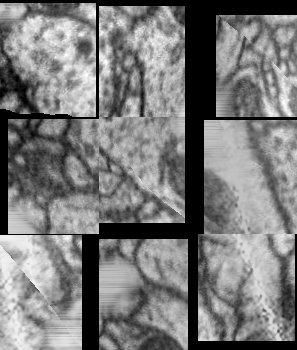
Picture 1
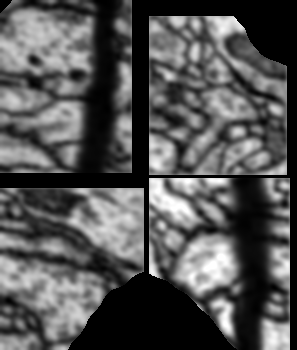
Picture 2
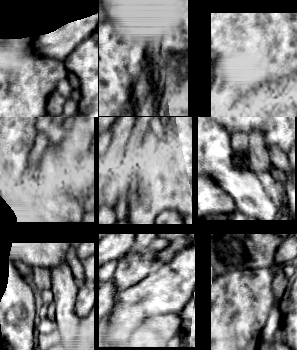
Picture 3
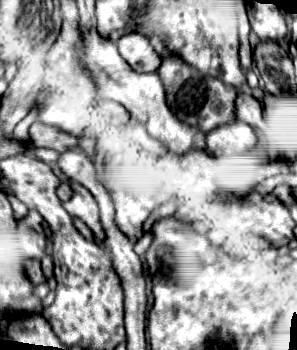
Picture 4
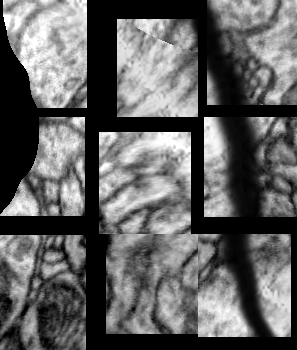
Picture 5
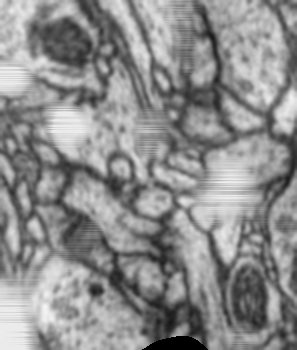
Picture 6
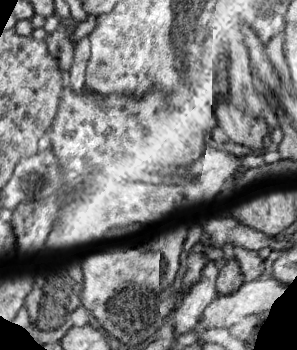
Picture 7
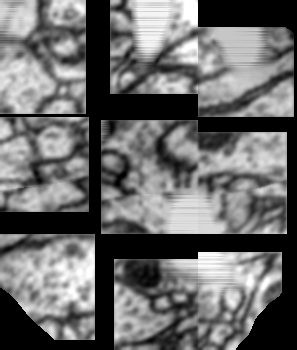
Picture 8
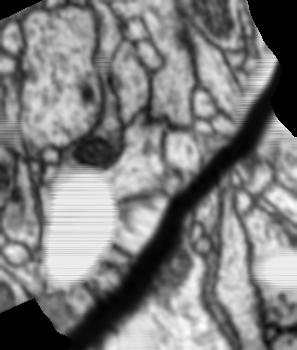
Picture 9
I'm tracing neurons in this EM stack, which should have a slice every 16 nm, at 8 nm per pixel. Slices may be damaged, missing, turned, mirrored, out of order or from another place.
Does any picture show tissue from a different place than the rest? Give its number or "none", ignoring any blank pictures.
7

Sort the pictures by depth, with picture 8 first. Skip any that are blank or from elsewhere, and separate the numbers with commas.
8, 9, 1, 6, 2, 3, 5, 4

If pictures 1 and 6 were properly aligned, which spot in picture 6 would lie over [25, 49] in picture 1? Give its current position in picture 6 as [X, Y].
[45, 302]

